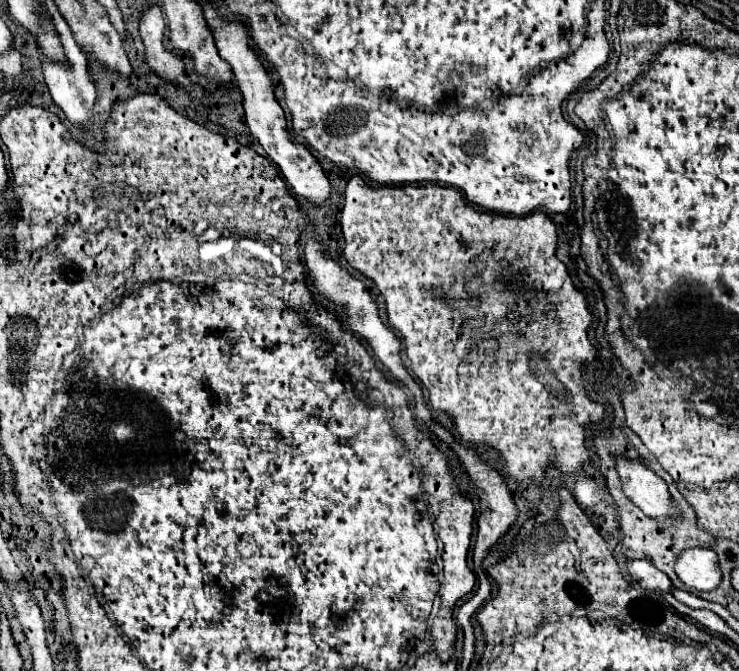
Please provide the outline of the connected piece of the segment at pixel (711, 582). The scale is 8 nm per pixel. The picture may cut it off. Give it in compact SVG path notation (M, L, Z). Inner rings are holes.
M707 548L685 550L675 562L675 572L687 588L697 592L715 590L723 578L719 570L717 554Z

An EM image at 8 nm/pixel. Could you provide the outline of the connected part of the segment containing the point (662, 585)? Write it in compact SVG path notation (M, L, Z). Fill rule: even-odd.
M633 560L633 562L629 562L629 574L639 582L641 588L655 590L655 592L665 592L665 594L673 592L673 584L669 582L667 574L657 570L647 560Z

